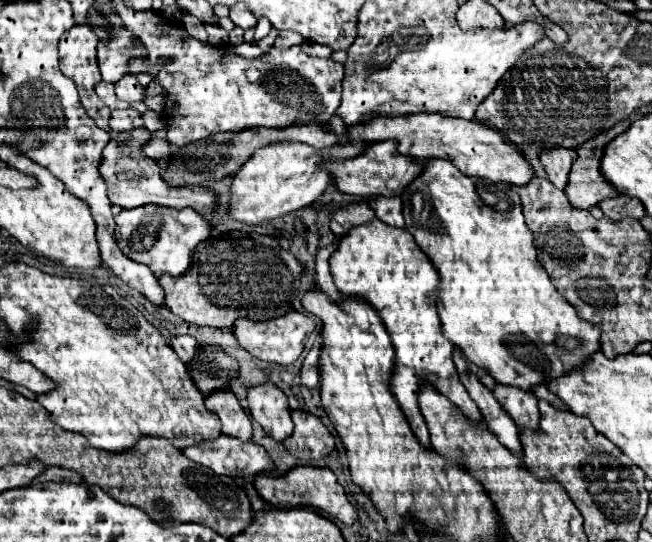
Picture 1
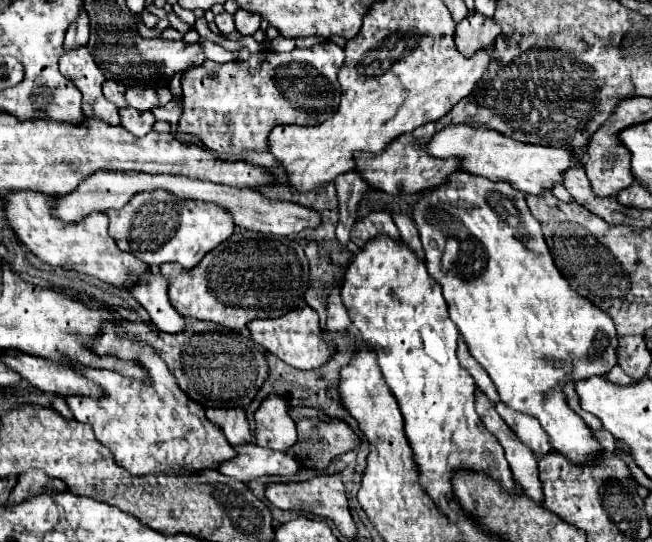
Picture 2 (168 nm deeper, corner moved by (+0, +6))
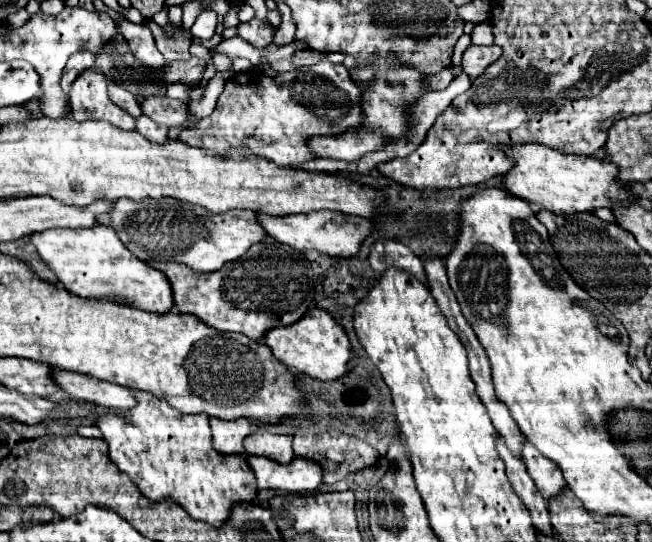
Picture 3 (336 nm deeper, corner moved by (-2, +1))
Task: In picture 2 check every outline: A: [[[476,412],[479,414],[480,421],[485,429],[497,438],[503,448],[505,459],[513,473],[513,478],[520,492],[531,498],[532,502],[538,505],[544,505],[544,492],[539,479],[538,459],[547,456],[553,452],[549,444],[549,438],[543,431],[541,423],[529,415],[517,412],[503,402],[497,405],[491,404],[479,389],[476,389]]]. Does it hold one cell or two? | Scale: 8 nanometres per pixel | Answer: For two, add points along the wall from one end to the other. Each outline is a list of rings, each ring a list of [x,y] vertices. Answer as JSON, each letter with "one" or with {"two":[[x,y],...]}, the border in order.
{"A":{"two":[[494,405],[494,409],[513,434],[538,458]]}}

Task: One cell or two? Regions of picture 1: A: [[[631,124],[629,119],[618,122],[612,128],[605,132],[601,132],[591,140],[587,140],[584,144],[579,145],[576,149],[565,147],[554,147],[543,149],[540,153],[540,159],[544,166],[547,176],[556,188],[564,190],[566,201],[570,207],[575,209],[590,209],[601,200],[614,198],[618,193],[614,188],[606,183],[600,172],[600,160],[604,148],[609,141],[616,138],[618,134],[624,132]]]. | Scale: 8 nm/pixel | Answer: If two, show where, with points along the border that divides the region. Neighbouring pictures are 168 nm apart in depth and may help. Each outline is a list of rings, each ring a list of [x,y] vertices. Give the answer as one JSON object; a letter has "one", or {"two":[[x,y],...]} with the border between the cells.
{"A":{"two":[[576,149],[576,157],[571,162],[564,189]]}}

